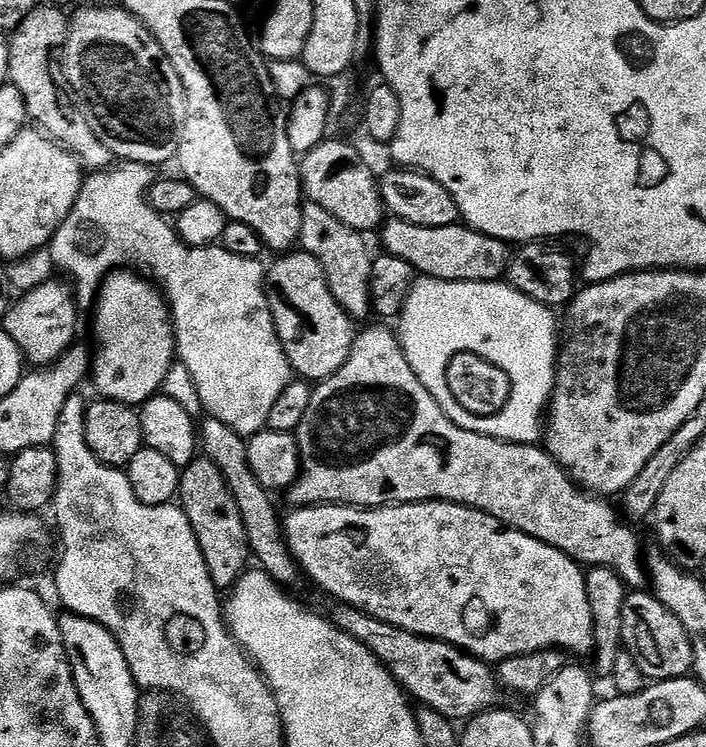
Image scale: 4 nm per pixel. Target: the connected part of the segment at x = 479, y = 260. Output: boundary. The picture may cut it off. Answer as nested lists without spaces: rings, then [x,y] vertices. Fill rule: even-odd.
[[[399,218],[385,219],[382,225],[384,232],[383,251],[394,258],[402,258],[402,262],[410,262],[410,266],[421,277],[430,280],[445,280],[446,282],[490,282],[499,281],[507,273],[510,259],[509,245],[498,238],[490,238],[478,230],[469,228],[463,222],[457,222],[450,226],[414,226],[410,222]]]

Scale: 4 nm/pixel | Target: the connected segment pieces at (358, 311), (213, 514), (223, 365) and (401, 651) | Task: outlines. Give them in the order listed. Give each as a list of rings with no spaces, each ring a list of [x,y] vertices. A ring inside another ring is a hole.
[[[308,202],[302,210],[302,230],[298,241],[299,247],[309,252],[322,266],[326,274],[326,282],[330,286],[330,294],[353,321],[364,322],[372,312],[372,299],[370,298],[370,274],[372,273],[373,253],[368,253],[368,244],[365,233],[356,232],[346,222],[338,222],[334,214],[322,210],[322,206]]]
[[[197,458],[182,469],[178,503],[186,518],[190,518],[190,526],[198,538],[198,546],[202,550],[202,558],[206,558],[214,586],[218,590],[235,588],[241,576],[245,575],[247,568],[244,567],[248,560],[250,564],[248,535],[238,510],[238,502],[230,494],[226,478],[213,460]]]
[[[133,160],[116,162],[113,163],[111,168],[93,171],[85,179],[83,186],[80,187],[80,193],[74,202],[74,210],[70,210],[70,214],[66,214],[66,222],[62,222],[62,226],[58,226],[58,230],[54,234],[50,245],[52,260],[65,272],[63,275],[70,281],[70,287],[76,297],[77,305],[81,309],[91,309],[95,305],[100,285],[114,270],[135,270],[137,273],[147,274],[157,285],[160,283],[164,287],[165,294],[168,295],[168,304],[172,307],[172,324],[176,327],[176,348],[180,351],[180,356],[178,356],[179,363],[184,364],[186,370],[190,370],[190,374],[194,374],[194,382],[198,386],[198,398],[202,398],[205,413],[213,420],[226,422],[226,426],[230,426],[238,435],[245,438],[254,435],[255,432],[265,431],[268,428],[270,410],[274,407],[274,402],[278,402],[279,396],[282,395],[282,390],[286,390],[286,386],[291,384],[294,379],[292,366],[289,364],[284,348],[280,344],[280,339],[274,326],[272,311],[268,305],[265,265],[260,265],[261,261],[257,258],[238,258],[238,254],[230,254],[230,250],[226,250],[222,246],[189,248],[176,235],[175,227],[160,213],[155,212],[148,202],[148,189],[152,187],[154,179],[154,173],[152,172],[154,172],[153,165],[139,164]]]
[[[336,602],[331,606],[332,625],[339,632],[345,632],[366,646],[366,650],[370,650],[370,654],[374,654],[374,658],[384,664],[385,670],[400,683],[401,688],[417,705],[434,710],[447,720],[467,722],[501,703],[502,685],[496,678],[493,665],[487,660],[471,656],[453,644],[390,626],[390,622],[368,616],[349,604]]]

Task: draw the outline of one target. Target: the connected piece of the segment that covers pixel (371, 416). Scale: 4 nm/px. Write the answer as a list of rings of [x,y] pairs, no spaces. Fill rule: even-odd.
[[[376,322],[376,325],[373,328],[364,328],[355,333],[353,342],[352,342],[352,349],[350,350],[350,358],[346,358],[346,362],[342,366],[342,370],[338,370],[333,376],[330,378],[326,378],[325,380],[319,381],[312,389],[312,397],[310,398],[310,406],[306,410],[306,418],[302,418],[302,422],[296,428],[294,433],[296,438],[296,445],[298,446],[298,450],[300,451],[300,477],[297,478],[296,481],[293,482],[292,487],[287,489],[286,497],[288,496],[288,500],[292,503],[292,506],[296,508],[310,508],[317,504],[346,504],[349,508],[389,508],[391,504],[420,504],[423,500],[444,500],[448,504],[461,504],[462,506],[466,506],[467,508],[473,508],[474,510],[478,510],[479,512],[485,512],[486,514],[490,514],[495,520],[500,520],[503,524],[508,525],[509,528],[516,528],[522,534],[526,534],[530,538],[538,538],[538,542],[546,542],[546,546],[554,546],[559,552],[565,552],[570,559],[576,561],[577,564],[581,566],[587,566],[588,568],[613,568],[615,572],[620,575],[620,581],[623,584],[627,584],[629,589],[632,590],[640,590],[645,587],[649,583],[648,574],[646,571],[646,564],[645,561],[642,559],[642,552],[640,556],[640,540],[636,537],[636,532],[631,523],[626,522],[625,517],[623,515],[618,514],[616,516],[616,512],[614,509],[611,508],[609,501],[607,499],[601,498],[583,488],[580,487],[579,484],[576,483],[575,480],[572,479],[569,471],[567,468],[563,468],[563,466],[554,459],[551,454],[548,453],[543,447],[537,446],[535,444],[508,444],[505,440],[495,440],[494,438],[490,438],[489,436],[483,436],[482,434],[478,434],[477,432],[468,432],[462,426],[458,426],[453,420],[448,417],[445,412],[442,410],[442,406],[438,406],[438,402],[434,398],[434,394],[430,394],[430,390],[426,390],[426,386],[422,386],[422,382],[418,382],[418,374],[414,374],[414,370],[410,366],[410,362],[406,358],[406,354],[404,353],[404,347],[400,345],[400,338],[399,335],[395,331],[392,332],[390,329],[391,327],[385,326],[383,323]]]

